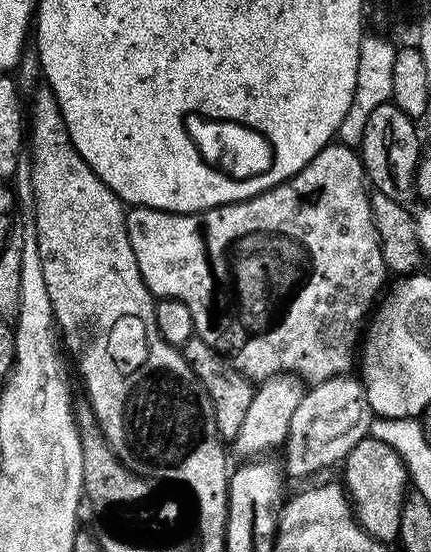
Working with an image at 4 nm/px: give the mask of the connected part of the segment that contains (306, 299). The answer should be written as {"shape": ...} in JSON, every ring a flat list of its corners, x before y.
{"shape":[[342,144,321,148,321,152,317,152,317,156,313,156,313,160,309,160,309,164,301,168,301,172,297,172,278,186,242,202,214,206,212,210,201,210,197,214,170,214,168,210,131,206,127,210,127,235,133,248,133,256,137,256,137,268,141,268,141,276,151,289,152,295,156,299,181,300,181,304,185,304,185,308,189,308,189,313,193,316,194,337,205,340,205,344,209,344,209,348,226,358,234,370,259,384,279,374,298,376,307,384,344,377,354,362,356,365,357,347,360,345,365,323,380,297,379,289,388,285,389,271,385,264,385,256,381,254,381,244,373,220,371,194,363,173,363,159,354,149]]}

